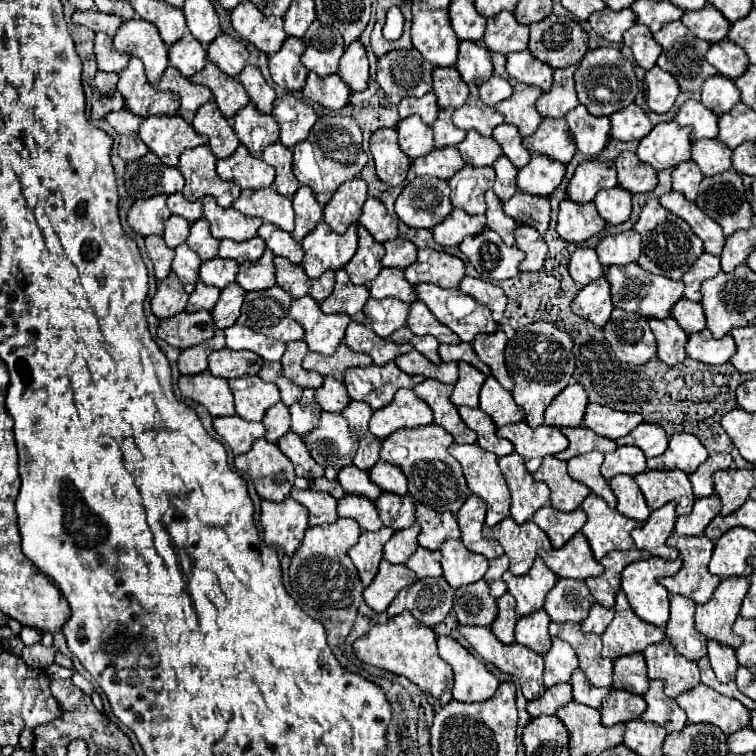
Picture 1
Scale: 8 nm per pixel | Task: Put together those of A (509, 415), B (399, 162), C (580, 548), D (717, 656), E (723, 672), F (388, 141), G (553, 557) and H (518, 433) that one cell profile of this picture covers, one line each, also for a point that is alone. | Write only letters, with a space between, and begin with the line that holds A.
A
B F
C G
D E
H

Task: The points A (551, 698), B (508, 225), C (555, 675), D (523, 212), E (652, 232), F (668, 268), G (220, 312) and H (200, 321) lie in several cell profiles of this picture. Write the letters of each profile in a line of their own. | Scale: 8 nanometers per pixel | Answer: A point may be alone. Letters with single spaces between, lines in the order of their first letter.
A
B
C
D
E F
G
H

